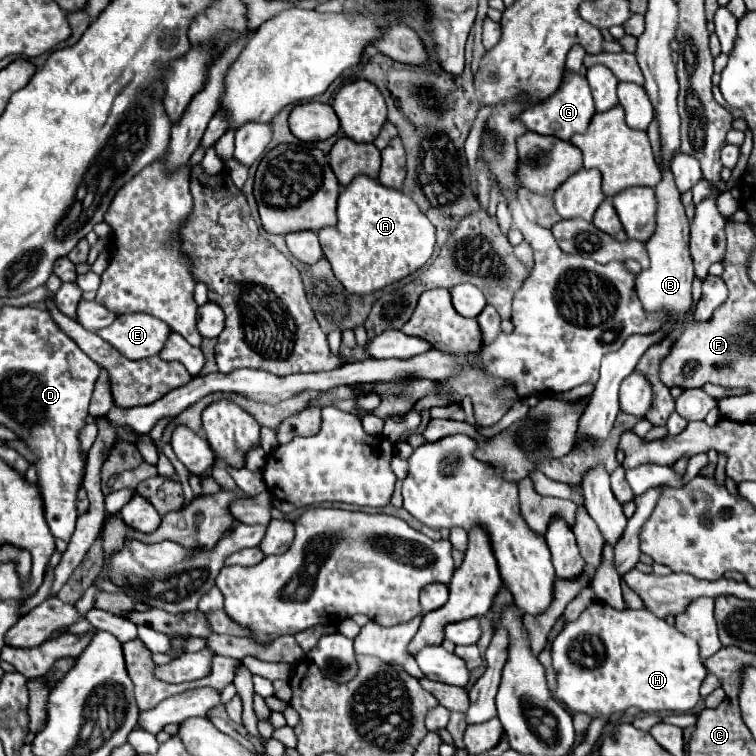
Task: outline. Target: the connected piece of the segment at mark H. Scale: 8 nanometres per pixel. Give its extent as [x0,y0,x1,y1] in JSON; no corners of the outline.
[552,602,706,718]

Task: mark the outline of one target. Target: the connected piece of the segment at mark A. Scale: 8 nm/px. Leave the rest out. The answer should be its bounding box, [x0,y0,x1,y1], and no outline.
[318,176,436,294]

